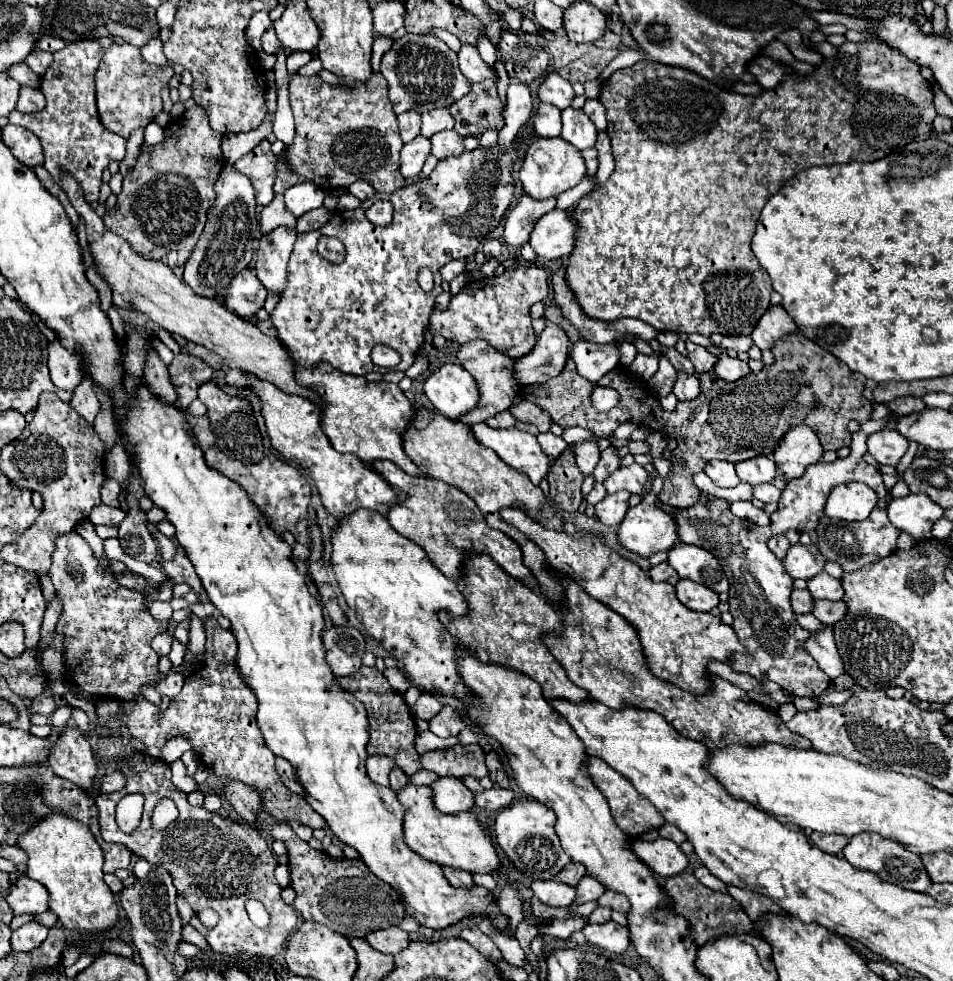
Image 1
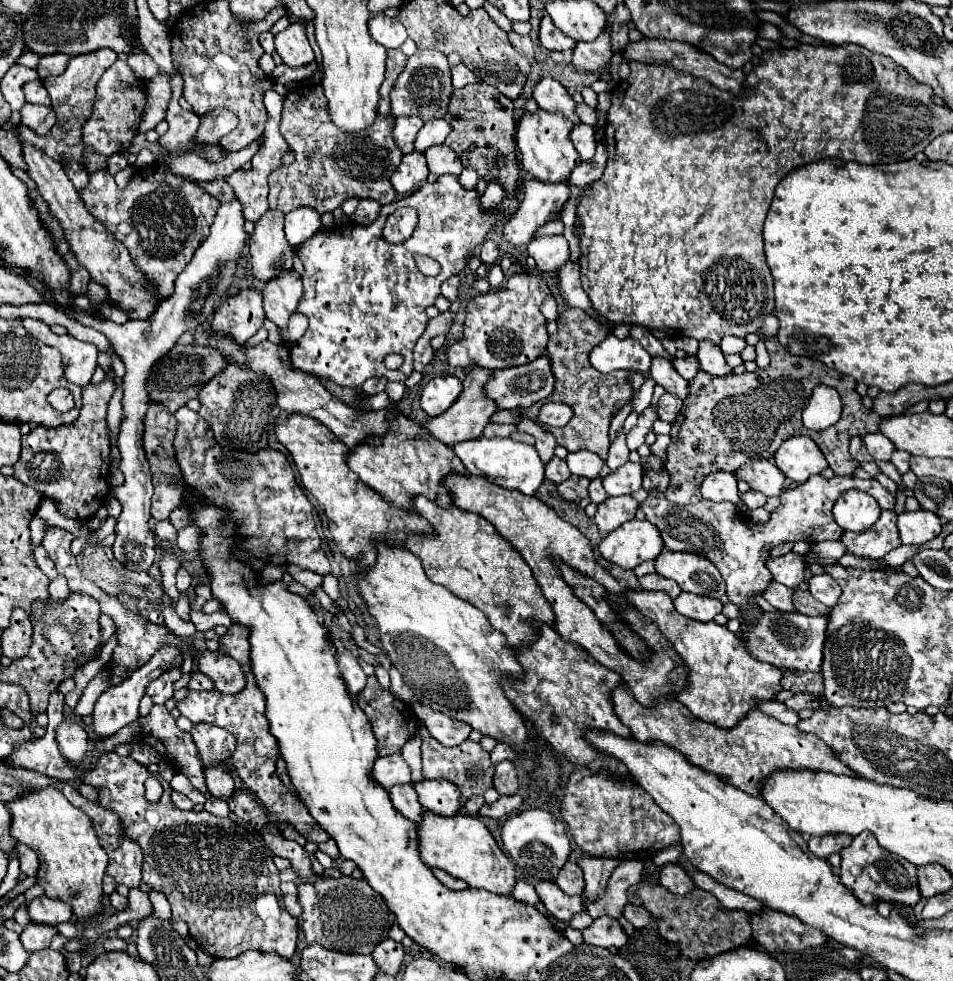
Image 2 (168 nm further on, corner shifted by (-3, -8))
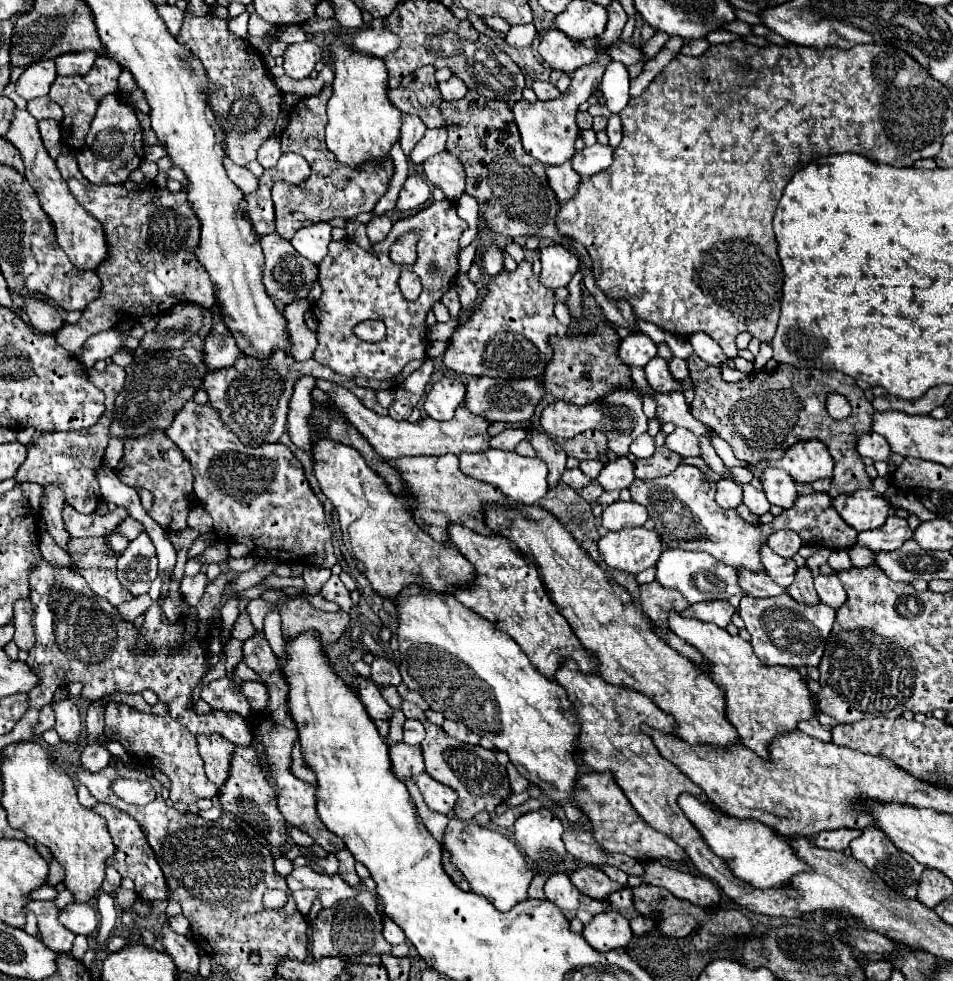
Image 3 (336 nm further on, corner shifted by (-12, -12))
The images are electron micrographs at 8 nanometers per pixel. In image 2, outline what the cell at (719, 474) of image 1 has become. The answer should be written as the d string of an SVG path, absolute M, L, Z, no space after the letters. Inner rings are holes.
M713 472L701 484L701 496L711 502L739 502L737 480L731 472Z

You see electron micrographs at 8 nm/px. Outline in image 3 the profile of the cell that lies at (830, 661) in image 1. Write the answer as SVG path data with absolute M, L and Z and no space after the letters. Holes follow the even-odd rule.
M788 594L774 596L774 598L744 596L740 600L738 612L746 624L746 630L752 636L750 644L754 648L754 654L764 664L780 664L790 668L800 668L800 666L818 668L836 614L836 610L828 608L826 604L818 604L818 606L798 604Z

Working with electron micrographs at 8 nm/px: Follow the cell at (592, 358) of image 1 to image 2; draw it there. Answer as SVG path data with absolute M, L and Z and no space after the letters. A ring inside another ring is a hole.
M609 334L599 346L591 352L591 366L599 372L613 372L613 370L637 370L649 372L651 356L643 350L643 346L633 340L631 336L619 340Z

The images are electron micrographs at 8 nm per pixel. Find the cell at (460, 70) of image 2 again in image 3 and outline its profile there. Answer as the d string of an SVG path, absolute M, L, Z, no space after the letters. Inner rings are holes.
M452 76L446 82L440 82L440 94L444 100L458 100L468 94L468 86L458 76Z

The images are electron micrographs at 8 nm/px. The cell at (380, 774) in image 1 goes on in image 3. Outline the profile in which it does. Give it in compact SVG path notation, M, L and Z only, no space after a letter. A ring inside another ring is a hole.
M404 742L390 746L390 764L392 764L392 772L398 780L414 778L414 776L426 772L420 748L408 746Z

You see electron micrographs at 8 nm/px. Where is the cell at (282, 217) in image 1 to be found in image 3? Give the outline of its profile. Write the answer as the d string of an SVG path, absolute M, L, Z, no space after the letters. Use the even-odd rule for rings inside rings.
M276 232L264 236L260 240L264 256L266 256L266 268L264 268L264 276L262 282L266 286L266 292L270 298L282 302L282 304L290 304L296 298L304 298L308 296L308 290L312 286L312 282L318 278L318 268L316 264L312 264L310 260L304 260L290 244L290 240L284 240L282 236L276 236Z

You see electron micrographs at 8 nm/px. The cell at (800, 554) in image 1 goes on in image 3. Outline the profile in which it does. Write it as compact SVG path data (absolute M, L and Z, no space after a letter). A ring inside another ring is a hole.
M764 546L760 550L760 556L762 556L762 564L766 568L766 574L780 586L788 588L796 576L796 562L794 560L786 560L786 558L780 558L776 556L768 546Z

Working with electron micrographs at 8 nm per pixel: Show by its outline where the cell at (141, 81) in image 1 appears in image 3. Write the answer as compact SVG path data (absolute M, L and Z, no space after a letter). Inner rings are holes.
M118 92L108 94L100 100L98 112L86 136L86 148L82 148L76 154L76 158L78 158L80 172L92 184L124 184L128 180L128 174L138 168L138 166L126 166L126 164L132 160L144 158L142 128L138 124L134 108L130 104L122 104L122 98L118 96Z

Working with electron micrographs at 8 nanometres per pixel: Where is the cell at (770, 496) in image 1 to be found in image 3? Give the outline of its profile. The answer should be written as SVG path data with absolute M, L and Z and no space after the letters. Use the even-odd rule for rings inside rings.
M750 484L742 486L742 490L744 490L744 504L748 506L748 510L752 514L762 516L762 514L766 514L770 510L770 502L766 500L766 494L762 490L756 490Z

